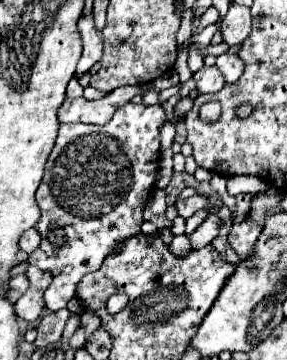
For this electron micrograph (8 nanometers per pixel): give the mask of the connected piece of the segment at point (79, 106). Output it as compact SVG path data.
M143 85L143 87L119 87L111 93L107 93L105 97L101 97L99 101L87 101L85 97L77 97L77 99L67 97L65 103L59 107L59 121L63 121L63 123L81 121L81 123L105 125L107 121L111 121L113 113L119 107L129 103L133 95L143 93L145 89L147 89L147 85Z

